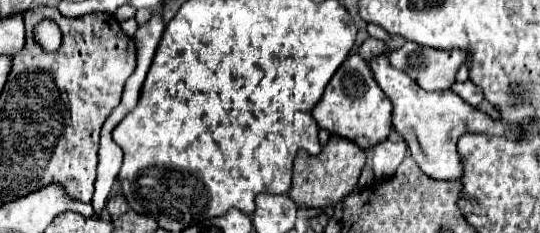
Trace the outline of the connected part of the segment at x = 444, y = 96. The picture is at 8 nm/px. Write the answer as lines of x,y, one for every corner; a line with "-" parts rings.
376,56
370,60
372,74
376,82
382,86
384,94
390,98
394,106
392,124
394,130
406,140
412,158
416,158
420,170
434,180
460,180
464,174
462,156
458,154
458,138
466,132
486,134
486,136
506,136
510,140
518,140
522,126
512,128
504,122
492,120
488,114
480,112
474,106
468,106
460,96
452,94
452,90
434,90
428,92
412,82
402,70
388,66
388,58

